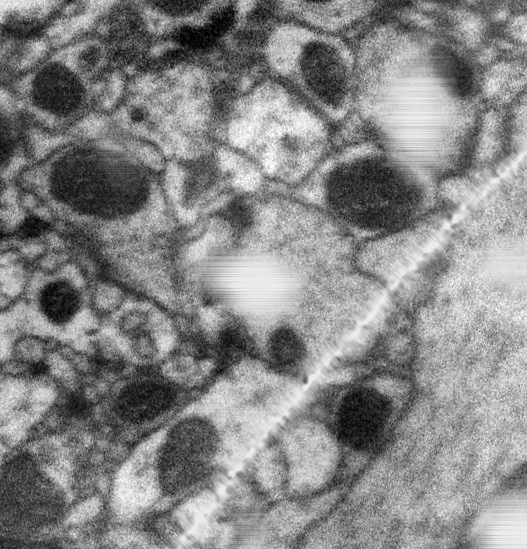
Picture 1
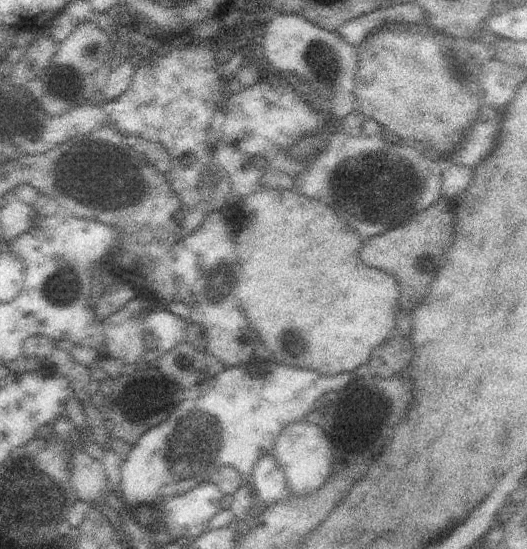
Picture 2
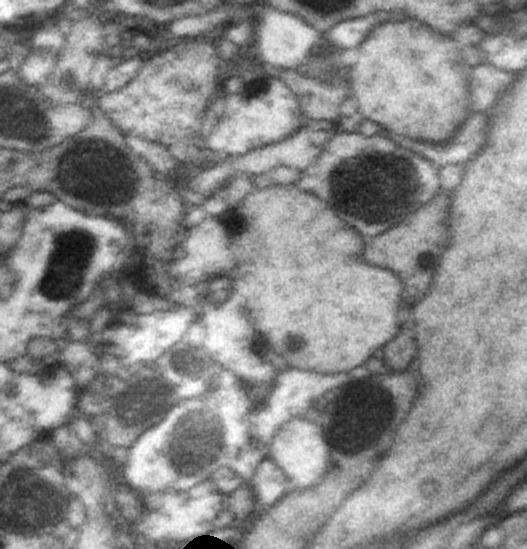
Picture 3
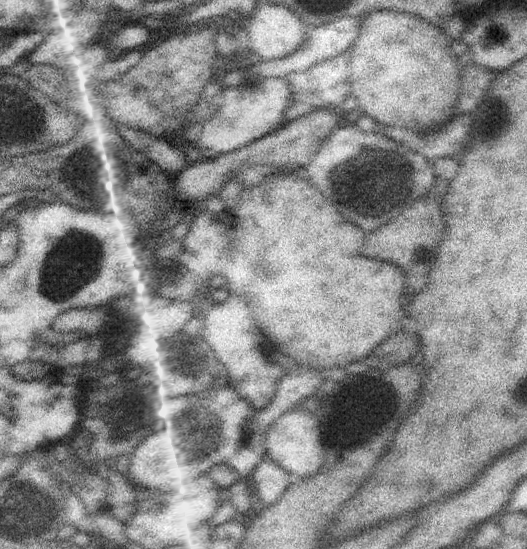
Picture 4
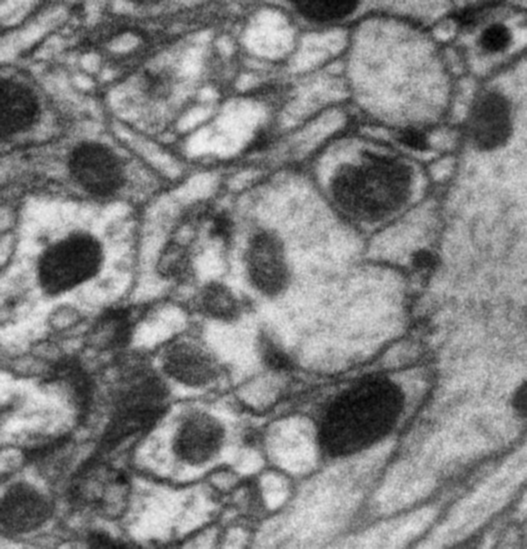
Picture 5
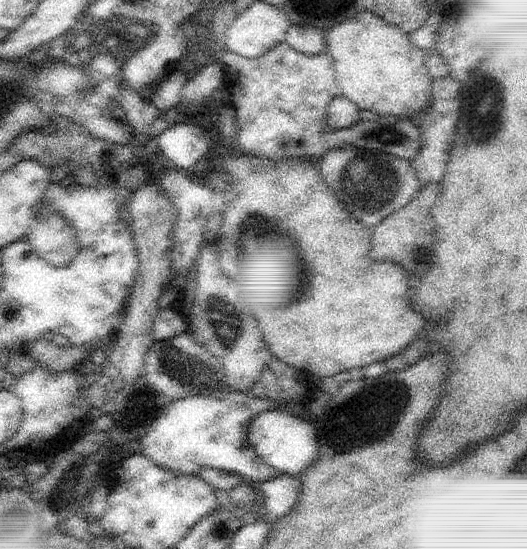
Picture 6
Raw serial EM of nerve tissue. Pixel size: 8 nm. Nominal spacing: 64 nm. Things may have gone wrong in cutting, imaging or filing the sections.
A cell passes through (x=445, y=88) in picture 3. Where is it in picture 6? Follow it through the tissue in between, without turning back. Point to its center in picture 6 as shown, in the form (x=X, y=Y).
(x=378, y=68)

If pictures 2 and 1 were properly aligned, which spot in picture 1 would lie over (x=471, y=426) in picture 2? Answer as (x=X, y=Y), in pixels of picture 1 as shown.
(x=475, y=421)

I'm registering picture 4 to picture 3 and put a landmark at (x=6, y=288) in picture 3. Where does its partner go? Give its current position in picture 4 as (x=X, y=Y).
(x=7, y=293)

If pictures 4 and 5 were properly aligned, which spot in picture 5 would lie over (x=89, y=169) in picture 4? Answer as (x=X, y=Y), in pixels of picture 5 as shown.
(x=86, y=165)

